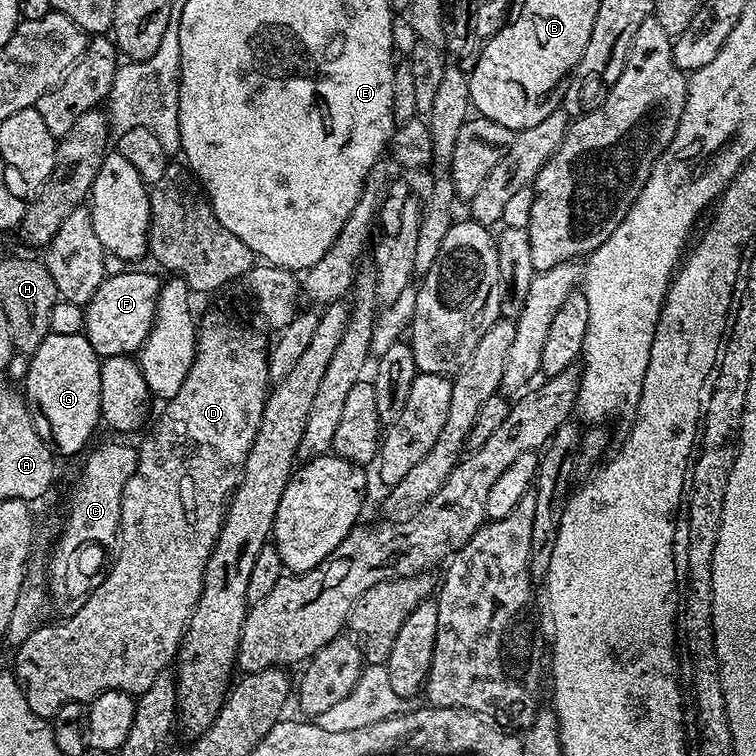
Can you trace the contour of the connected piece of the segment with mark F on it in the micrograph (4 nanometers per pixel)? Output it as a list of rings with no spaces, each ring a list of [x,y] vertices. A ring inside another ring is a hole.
[[[116,272],[113,276],[112,273],[105,275],[98,290],[94,290],[94,298],[90,298],[90,302],[82,308],[82,334],[90,346],[94,346],[97,356],[105,358],[139,353],[155,320],[155,306],[161,285],[161,278],[152,272]]]

